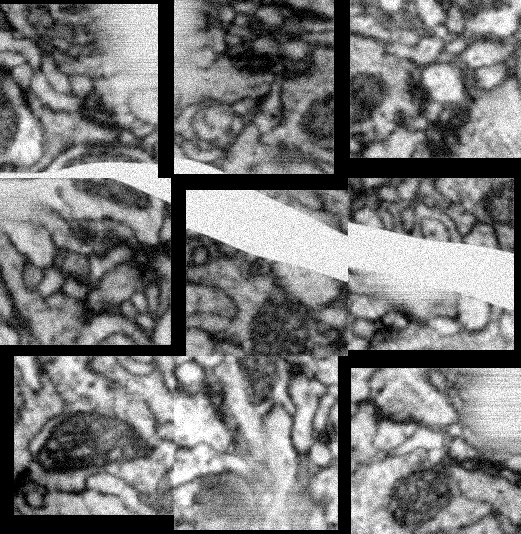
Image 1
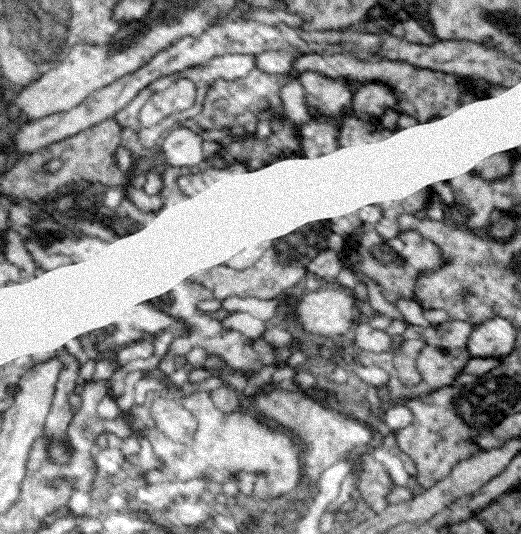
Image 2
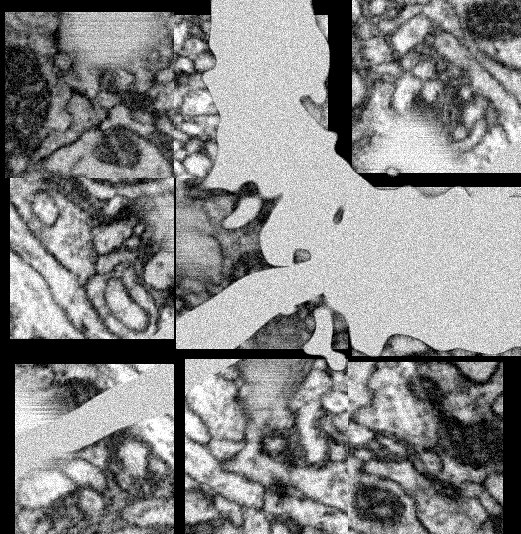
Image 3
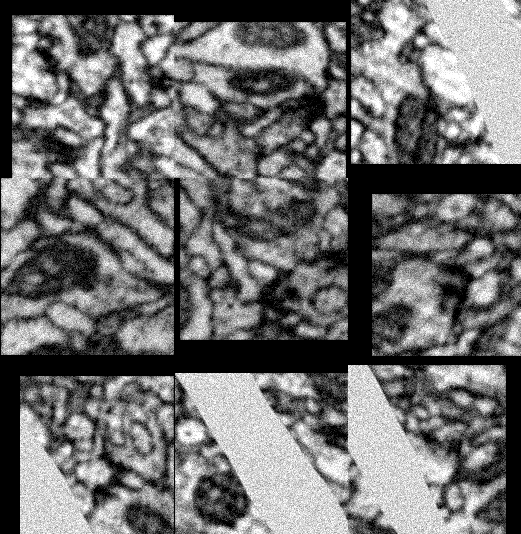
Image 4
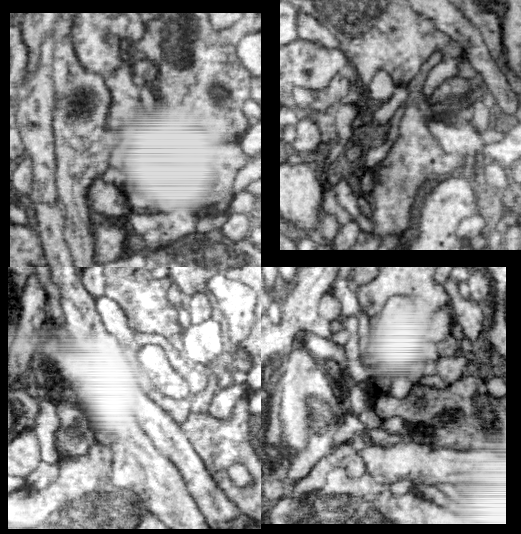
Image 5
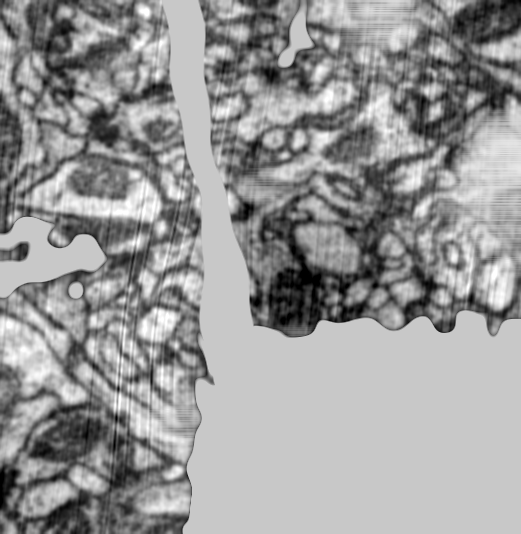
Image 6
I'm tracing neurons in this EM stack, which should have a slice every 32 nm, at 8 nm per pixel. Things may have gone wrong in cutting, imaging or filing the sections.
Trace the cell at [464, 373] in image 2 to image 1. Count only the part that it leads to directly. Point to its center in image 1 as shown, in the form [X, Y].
[463, 219]

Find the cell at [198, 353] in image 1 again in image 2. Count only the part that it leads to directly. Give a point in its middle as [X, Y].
[183, 147]

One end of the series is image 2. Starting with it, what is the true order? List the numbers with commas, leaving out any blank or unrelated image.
2, 5, 3, 6, 4, 1

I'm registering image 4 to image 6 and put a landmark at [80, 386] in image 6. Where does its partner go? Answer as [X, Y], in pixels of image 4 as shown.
[66, 217]

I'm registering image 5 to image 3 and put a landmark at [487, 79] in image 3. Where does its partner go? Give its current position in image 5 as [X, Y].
[485, 56]

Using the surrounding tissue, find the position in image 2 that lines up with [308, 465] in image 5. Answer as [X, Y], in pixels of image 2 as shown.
[31, 250]

